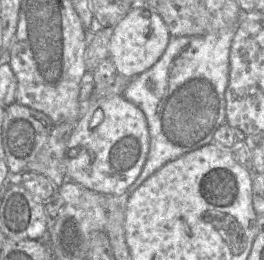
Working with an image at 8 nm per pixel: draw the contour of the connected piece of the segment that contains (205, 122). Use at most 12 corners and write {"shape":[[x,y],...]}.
{"shape":[[236,27],[170,36],[122,96],[149,151],[129,195],[226,122]]}

